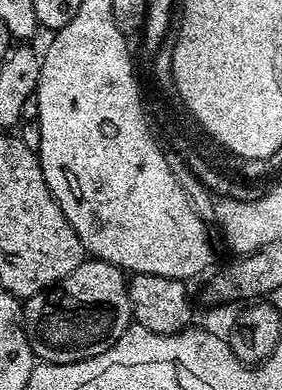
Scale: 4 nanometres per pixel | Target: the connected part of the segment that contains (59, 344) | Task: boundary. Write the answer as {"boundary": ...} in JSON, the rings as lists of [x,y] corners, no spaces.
{"boundary":[[[85,258],[66,278],[27,297],[22,304],[22,319],[30,350],[37,361],[69,364],[94,358],[110,350],[133,323],[126,273],[105,260]]]}

